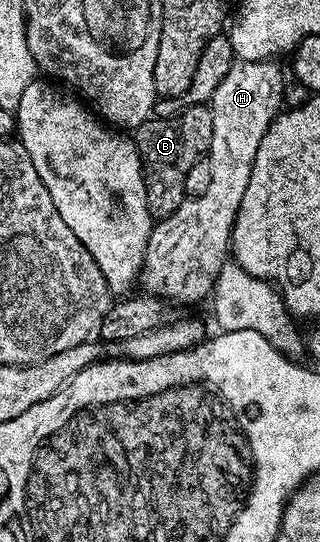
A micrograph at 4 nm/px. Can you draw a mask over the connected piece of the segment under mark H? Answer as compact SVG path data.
M236 59L226 72L226 77L214 91L210 100L212 134L206 154L206 159L210 163L210 183L206 186L206 191L202 191L202 195L185 196L184 202L180 204L178 211L174 211L174 215L159 218L153 224L144 252L144 265L140 268L138 278L139 284L141 286L144 284L145 294L163 297L173 303L200 301L203 297L205 300L216 286L218 275L230 253L232 229L236 226L242 195L246 195L246 187L250 183L250 171L254 167L258 147L283 106L283 87L286 77L280 74L276 64L277 62L272 59L267 61Z

